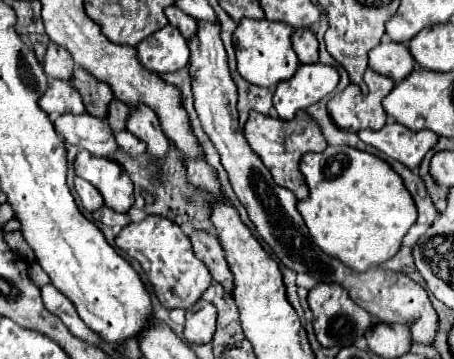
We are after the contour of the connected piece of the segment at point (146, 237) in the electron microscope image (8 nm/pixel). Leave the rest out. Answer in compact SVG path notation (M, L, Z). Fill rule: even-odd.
M150 215L140 223L126 225L118 233L116 245L120 251L124 251L128 257L136 259L142 265L154 289L154 295L166 309L192 307L202 297L202 293L212 285L210 271L192 253L190 239L182 233L182 229L176 223L172 223L166 217Z

